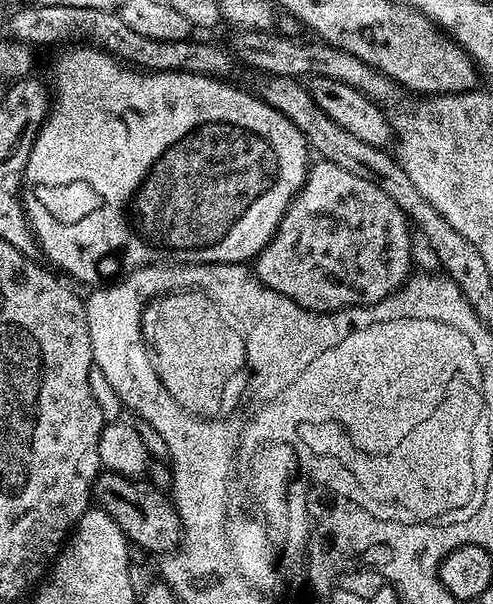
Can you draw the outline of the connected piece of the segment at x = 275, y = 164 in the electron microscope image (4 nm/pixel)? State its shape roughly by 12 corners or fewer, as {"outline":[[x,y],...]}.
{"outline":[[55,61],[23,161],[86,287],[247,263],[307,178],[254,92]]}

